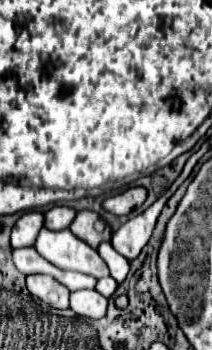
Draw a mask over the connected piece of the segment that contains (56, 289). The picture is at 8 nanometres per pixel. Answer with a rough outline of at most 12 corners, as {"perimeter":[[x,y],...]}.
{"perimeter":[[27,276],[27,290],[41,302],[69,308],[69,290],[51,276]]}

